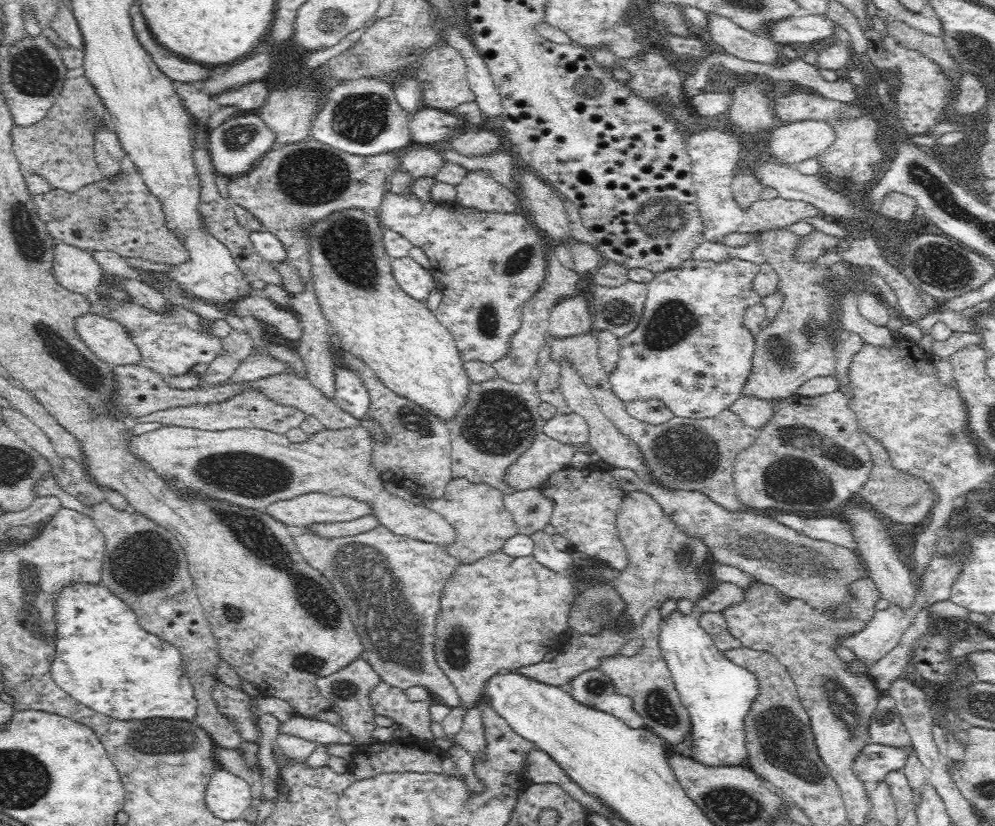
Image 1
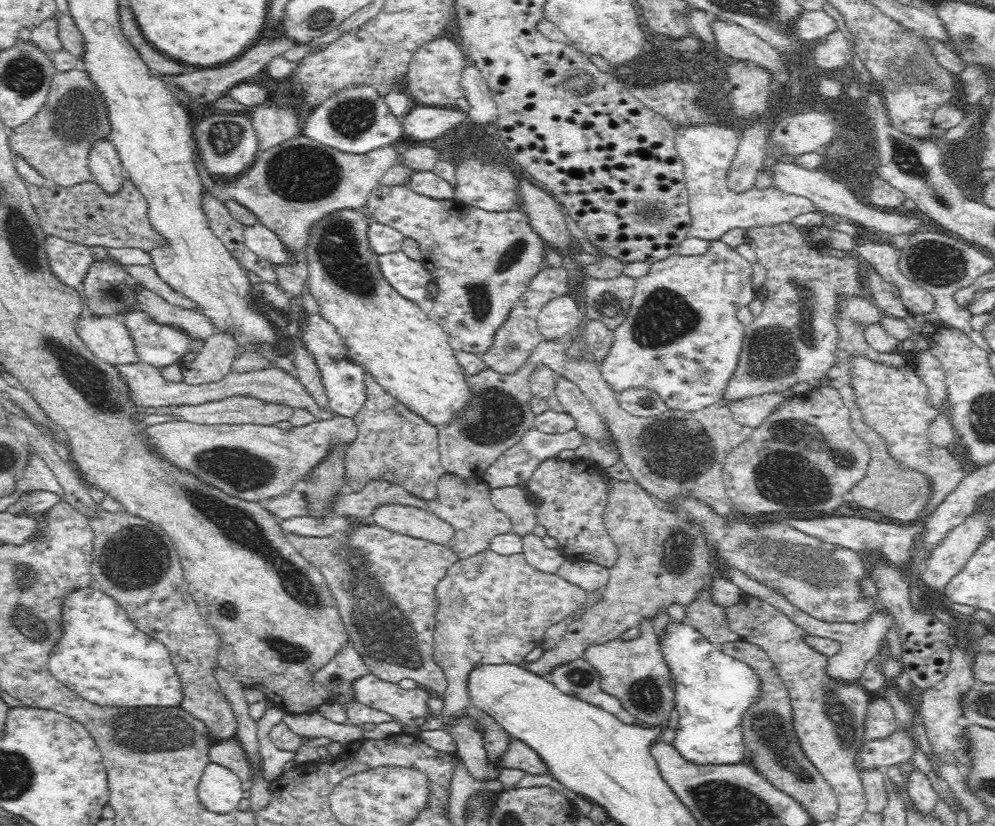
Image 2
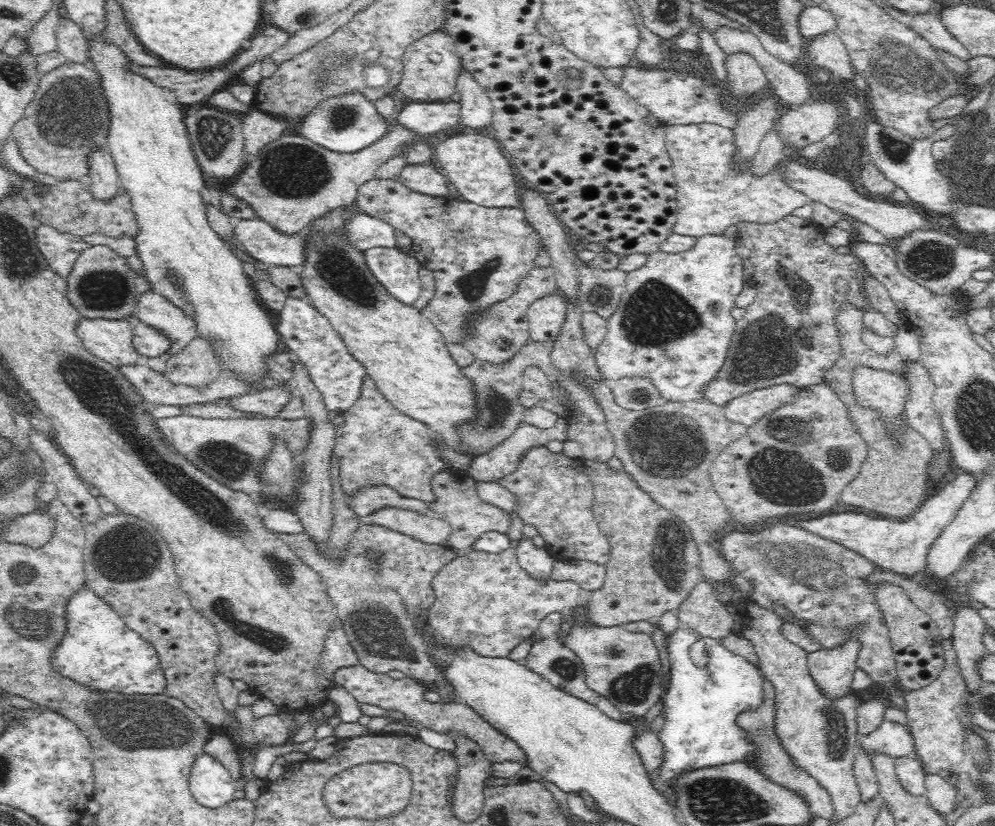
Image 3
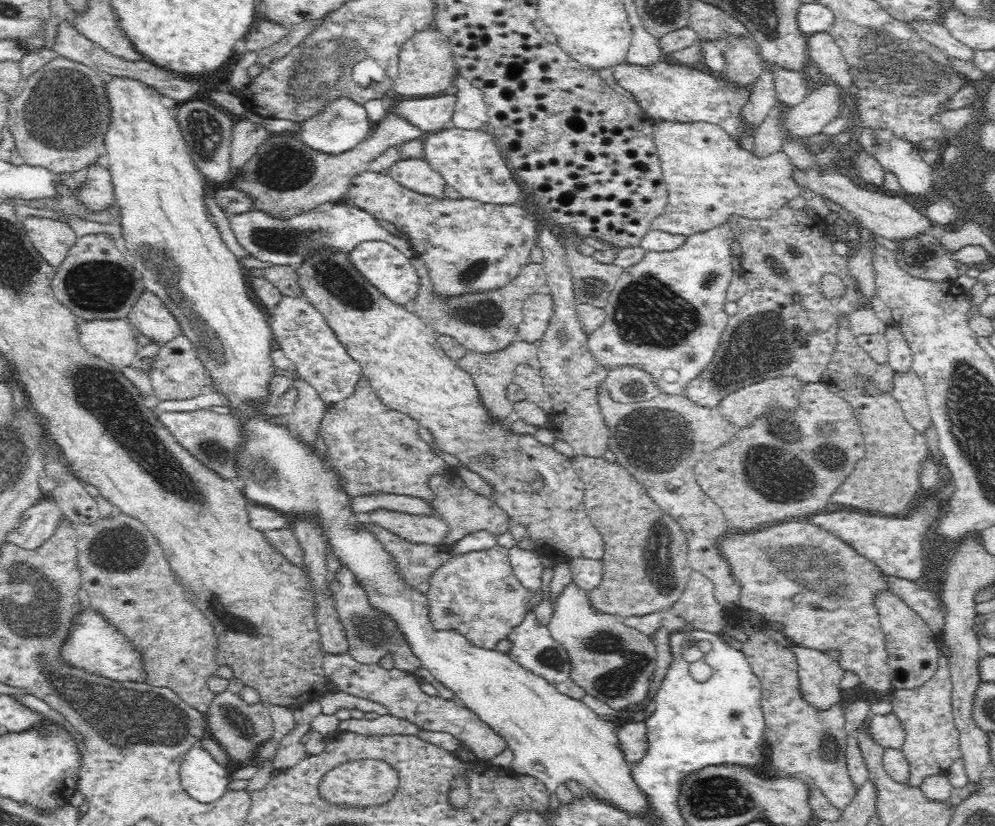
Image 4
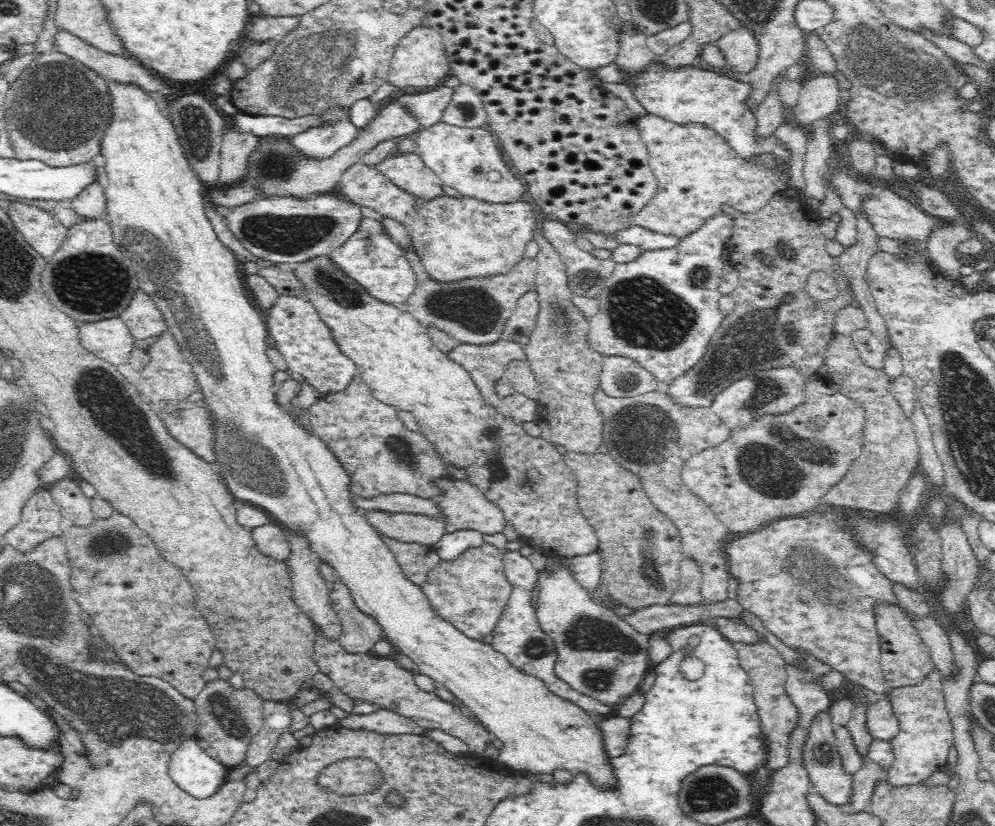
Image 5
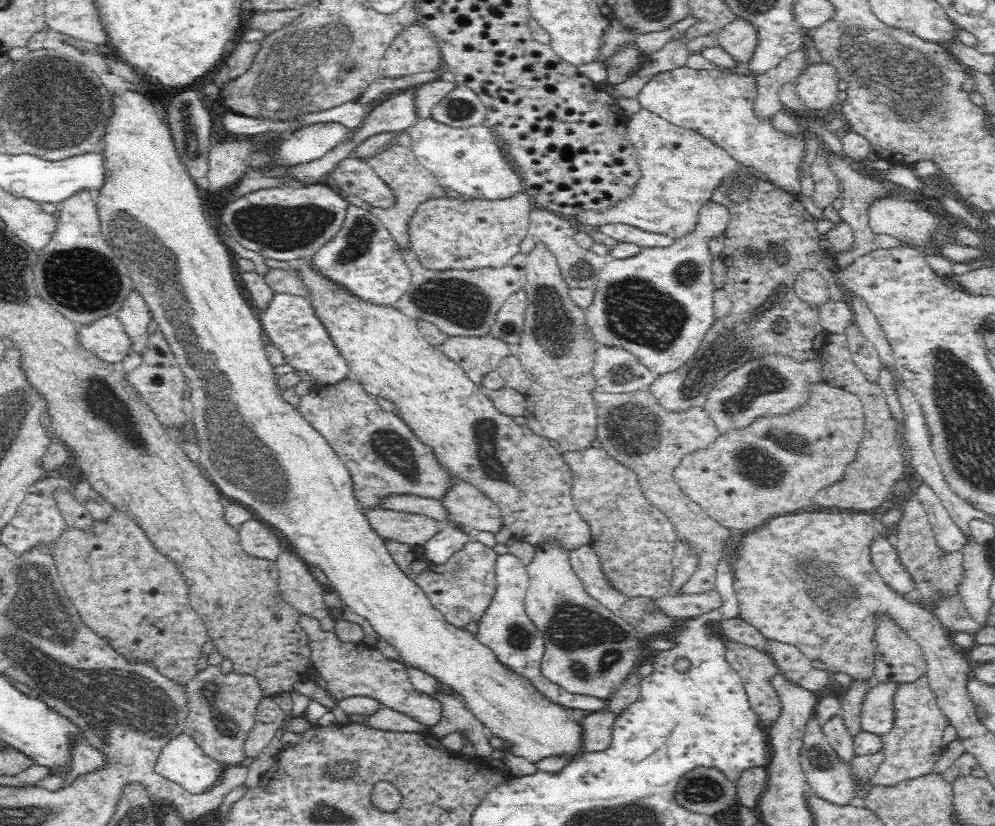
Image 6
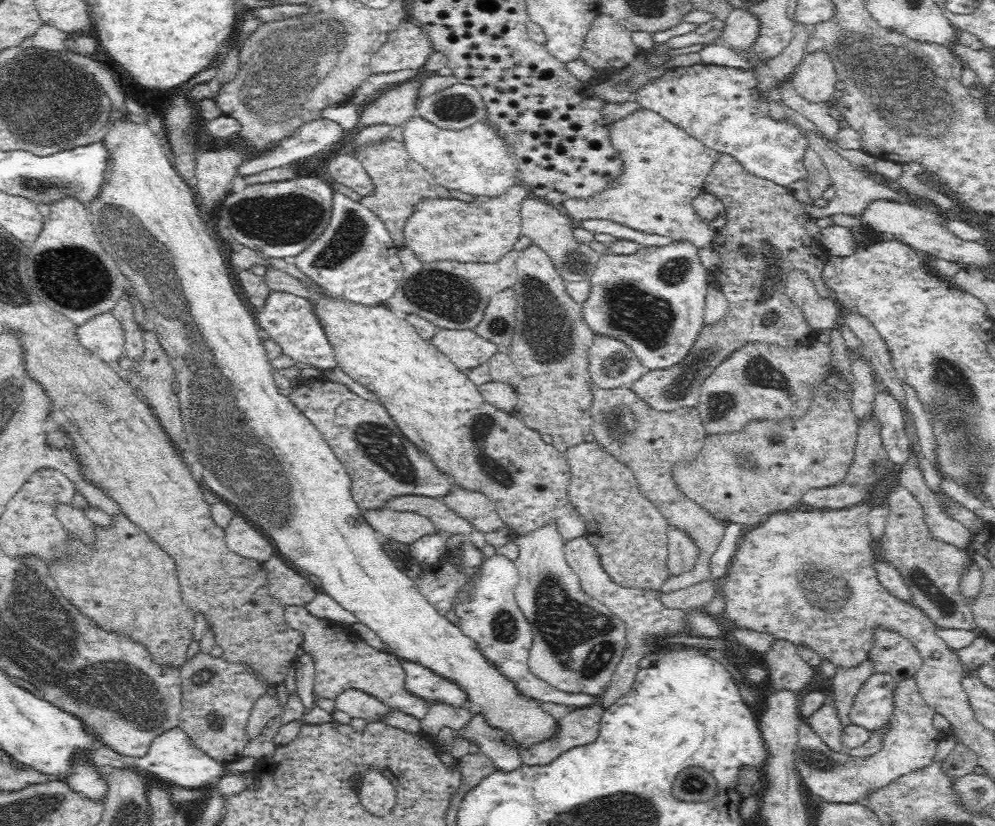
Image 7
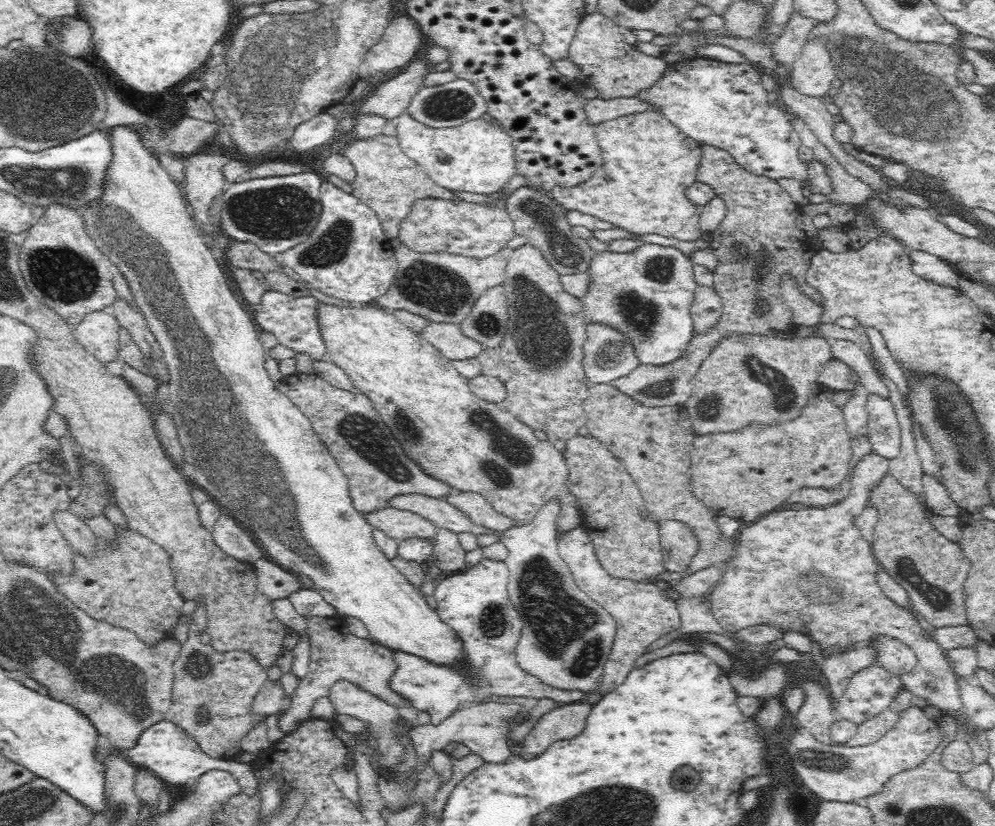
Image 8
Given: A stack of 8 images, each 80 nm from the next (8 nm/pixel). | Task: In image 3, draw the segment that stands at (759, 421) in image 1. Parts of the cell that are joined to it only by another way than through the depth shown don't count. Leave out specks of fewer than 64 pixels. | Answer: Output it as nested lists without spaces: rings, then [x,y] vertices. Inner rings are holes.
[[[778,384],[756,390],[729,401],[723,406],[724,414],[731,422],[750,427],[750,424],[755,424],[769,412],[791,404],[798,392],[800,388],[792,384]]]

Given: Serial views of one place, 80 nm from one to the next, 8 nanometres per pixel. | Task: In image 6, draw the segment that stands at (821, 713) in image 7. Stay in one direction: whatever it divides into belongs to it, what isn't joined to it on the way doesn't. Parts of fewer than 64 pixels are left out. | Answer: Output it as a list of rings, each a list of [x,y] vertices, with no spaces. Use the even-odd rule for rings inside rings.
[[[833,714],[819,724],[824,739],[830,743],[834,752],[842,761],[851,764],[857,753],[852,749],[852,735],[846,729],[841,715]]]

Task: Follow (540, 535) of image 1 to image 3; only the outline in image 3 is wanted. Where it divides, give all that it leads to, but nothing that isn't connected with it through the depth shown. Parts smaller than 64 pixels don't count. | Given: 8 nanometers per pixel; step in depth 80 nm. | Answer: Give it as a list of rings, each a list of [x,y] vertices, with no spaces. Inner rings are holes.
[[[522,538],[516,546],[515,557],[518,566],[532,579],[546,580],[551,573],[552,565],[557,559],[546,548],[537,548],[529,538]]]

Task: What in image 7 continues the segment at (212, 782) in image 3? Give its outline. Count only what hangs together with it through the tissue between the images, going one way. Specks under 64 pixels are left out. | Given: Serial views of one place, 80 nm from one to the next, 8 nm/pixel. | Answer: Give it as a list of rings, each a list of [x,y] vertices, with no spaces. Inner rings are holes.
[[[178,726],[174,728],[162,729],[150,740],[148,750],[144,756],[127,756],[118,754],[112,748],[103,745],[97,745],[88,754],[88,760],[96,764],[99,769],[132,767],[136,770],[144,770],[153,773],[156,777],[167,783],[174,784],[186,789],[198,788],[211,781],[214,776],[225,775],[229,770],[227,764],[220,764],[207,756],[200,746],[198,746],[185,732]]]

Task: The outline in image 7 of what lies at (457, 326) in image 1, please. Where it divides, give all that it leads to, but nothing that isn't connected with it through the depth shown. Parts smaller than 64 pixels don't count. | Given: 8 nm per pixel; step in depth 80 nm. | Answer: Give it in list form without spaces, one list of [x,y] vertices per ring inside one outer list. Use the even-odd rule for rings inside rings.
[[[333,153],[329,155],[325,166],[334,182],[345,185],[360,195],[373,189],[368,175],[353,155]],[[519,181],[508,187],[504,194],[492,198],[476,198],[471,202],[453,198],[418,201],[403,228],[404,247],[425,262],[498,262],[514,249],[521,236],[520,202],[529,194],[525,184]]]

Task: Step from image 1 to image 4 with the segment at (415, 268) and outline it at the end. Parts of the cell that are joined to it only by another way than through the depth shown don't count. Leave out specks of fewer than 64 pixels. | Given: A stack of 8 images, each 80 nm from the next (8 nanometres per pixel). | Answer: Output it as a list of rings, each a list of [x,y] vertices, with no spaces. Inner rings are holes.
[[[380,239],[361,240],[346,253],[346,261],[353,267],[367,284],[376,288],[396,305],[406,306],[418,294],[419,277],[410,260],[392,244]]]

